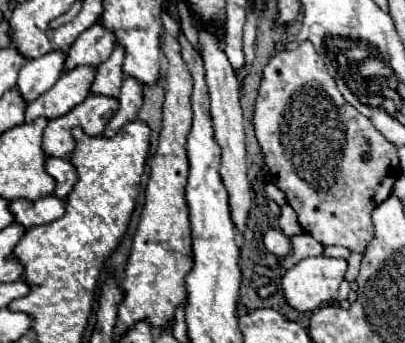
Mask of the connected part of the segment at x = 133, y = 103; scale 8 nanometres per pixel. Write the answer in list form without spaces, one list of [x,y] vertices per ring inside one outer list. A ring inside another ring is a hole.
[[[126,77],[122,83],[122,93],[120,93],[118,101],[120,101],[120,109],[108,121],[108,125],[104,129],[104,137],[114,137],[128,121],[136,119],[136,115],[142,107],[142,101],[144,101],[142,85],[134,77]]]

